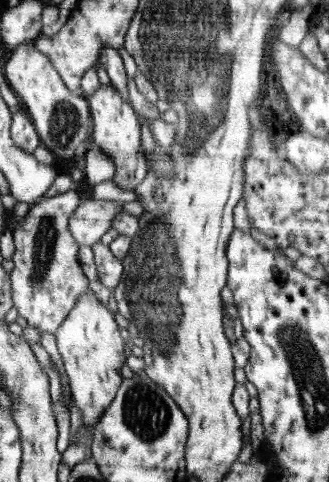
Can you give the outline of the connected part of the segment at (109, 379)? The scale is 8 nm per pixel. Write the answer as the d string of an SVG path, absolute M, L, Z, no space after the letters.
M93 294L80 297L76 308L54 333L56 345L70 381L72 402L83 416L87 430L93 431L96 424L116 399L115 394L121 386L121 366L125 362L125 340L115 324L113 314L97 302Z

